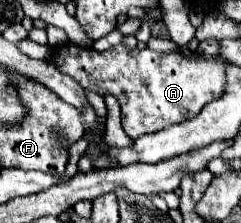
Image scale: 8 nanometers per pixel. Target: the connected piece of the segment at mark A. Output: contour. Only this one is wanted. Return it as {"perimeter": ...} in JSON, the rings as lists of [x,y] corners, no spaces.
{"perimeter":[[[65,43],[53,47],[49,61],[65,75],[71,75],[83,89],[113,95],[121,107],[123,131],[137,139],[163,127],[195,117],[209,101],[219,99],[225,89],[225,61],[221,57],[189,57],[181,53],[153,53],[151,49],[127,49],[123,45],[107,51]]]}

